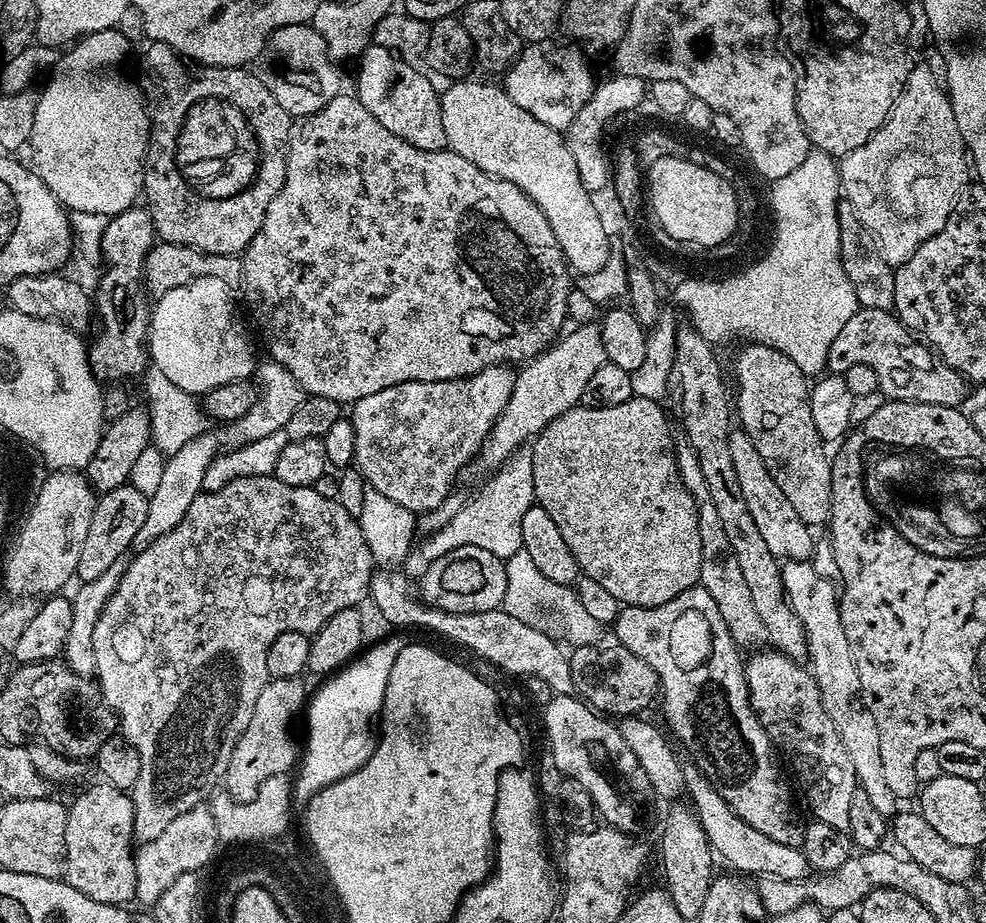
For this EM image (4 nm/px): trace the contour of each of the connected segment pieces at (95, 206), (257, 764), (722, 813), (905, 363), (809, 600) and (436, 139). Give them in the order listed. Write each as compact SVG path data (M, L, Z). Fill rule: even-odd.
M119 27L107 28L106 30L95 32L89 36L79 37L79 39L57 59L55 68L51 69L50 75L47 77L47 80L49 79L48 85L45 86L44 93L42 91L39 93L36 101L34 130L32 131L30 141L30 160L33 160L31 163L34 165L34 171L36 175L39 176L40 181L56 195L57 200L60 201L65 209L73 212L90 211L94 214L104 214L113 217L133 207L142 192L144 151L148 148L148 113L141 93L134 87L133 81L131 84L131 82L124 77L124 59L128 56L128 40L120 31L121 29Z
M300 676L269 679L268 684L262 686L262 694L258 694L258 702L254 702L254 714L250 714L250 723L226 756L223 772L227 795L238 802L250 802L250 798L262 790L262 782L266 782L266 778L291 773L291 768L293 771L298 760L298 748L296 752L296 744L292 741L292 719L299 712L301 715L305 704L306 695Z
M695 762L683 765L684 769L684 792L692 799L696 807L694 818L704 831L704 837L709 847L720 857L720 855L736 870L750 872L751 877L773 876L774 878L786 878L787 880L802 880L809 875L810 869L804 857L803 847L795 844L783 844L774 842L774 838L766 838L760 830L754 830L718 794L718 790L702 774L700 767Z
M858 308L851 316L850 321L842 326L841 333L831 343L828 351L827 369L835 375L843 375L850 366L871 366L878 374L880 392L883 397L890 400L905 400L906 402L930 402L938 406L950 406L951 408L963 405L963 400L968 396L969 381L960 373L949 368L933 349L921 342L907 326L900 321L900 317L890 310L870 310Z
M789 560L783 565L784 593L806 630L807 663L816 679L822 706L826 714L830 714L830 722L834 722L838 738L842 738L842 746L846 746L846 754L850 754L857 785L866 790L866 795L878 814L891 818L898 811L898 801L894 790L890 790L890 785L882 774L882 754L878 751L878 722L874 722L874 714L870 714L870 710L864 705L864 699L860 697L858 670L852 657L850 642L846 642L846 630L842 630L838 588L826 577L819 576L810 565L811 563L803 560Z
M373 42L360 53L358 63L360 73L356 76L354 95L386 130L398 134L410 146L418 146L418 150L443 152L448 148L446 126L442 126L441 93L434 90L419 67L412 67L395 52Z

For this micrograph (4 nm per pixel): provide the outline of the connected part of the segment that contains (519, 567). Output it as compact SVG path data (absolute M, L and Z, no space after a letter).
M522 550L506 560L506 594L502 608L514 618L572 648L599 645L602 640L600 635L606 632L605 625L597 622L584 609L582 602L578 602L571 587L550 582L550 578L546 578L546 574L542 574L542 570L538 570L538 566L534 566L533 560Z

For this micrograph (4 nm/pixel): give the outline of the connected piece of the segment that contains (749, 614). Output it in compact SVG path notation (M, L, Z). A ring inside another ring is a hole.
M698 514L698 534L702 537L702 570L700 571L699 587L714 598L718 605L718 614L726 622L726 630L730 630L730 638L736 643L737 649L756 650L760 643L768 640L766 626L762 626L762 618L758 618L758 609L754 606L754 598L742 569L738 567L738 558L730 546L730 538L726 538L726 529L718 514Z

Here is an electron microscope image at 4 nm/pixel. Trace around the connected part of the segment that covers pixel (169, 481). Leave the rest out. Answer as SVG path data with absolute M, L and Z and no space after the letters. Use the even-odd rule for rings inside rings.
M265 360L257 365L256 380L260 387L261 406L248 411L242 419L236 423L230 422L223 425L220 430L205 430L186 442L176 452L169 455L164 463L161 481L158 490L148 499L146 521L139 531L137 543L145 545L152 543L157 538L172 532L178 522L190 508L190 503L203 491L207 470L225 450L238 449L246 444L251 444L270 434L283 431L288 421L291 420L295 410L299 408L304 391L292 374L280 363ZM224 448L224 449L223 449Z

